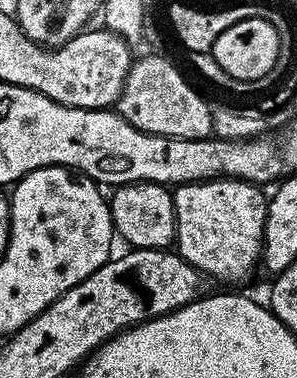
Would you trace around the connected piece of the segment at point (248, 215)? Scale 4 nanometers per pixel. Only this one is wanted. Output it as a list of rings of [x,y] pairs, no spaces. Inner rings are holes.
[[[219,176],[216,179],[191,181],[186,185],[178,185],[172,190],[173,206],[177,212],[177,240],[175,242],[176,252],[181,254],[181,257],[187,262],[201,270],[202,274],[213,277],[218,277],[221,281],[241,281],[249,272],[252,271],[263,257],[263,242],[265,239],[265,214],[267,212],[267,197],[266,194],[261,194],[262,191],[256,184],[250,181],[236,180],[232,177]]]

